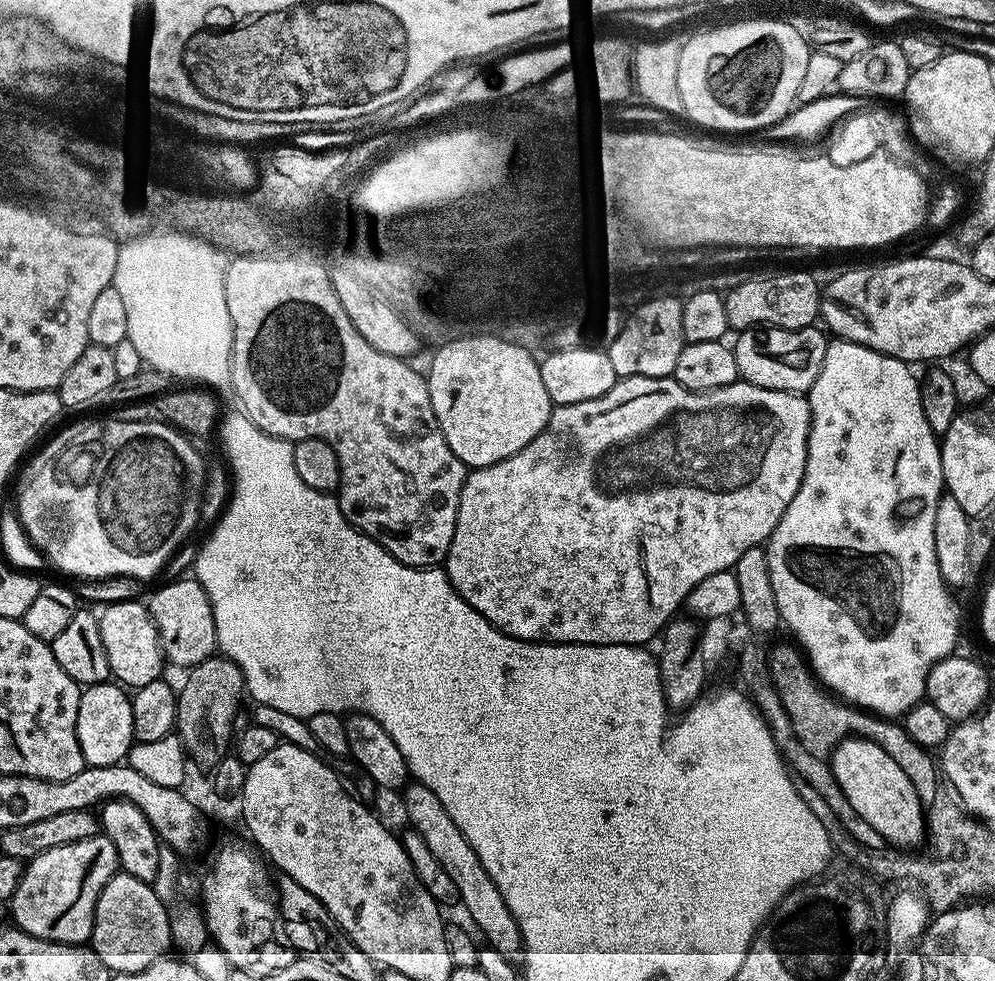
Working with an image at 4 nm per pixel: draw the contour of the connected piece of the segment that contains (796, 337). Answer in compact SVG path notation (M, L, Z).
M757 326L743 329L734 343L736 361L741 377L754 386L762 386L779 392L807 393L822 370L826 358L829 337L819 327L774 328Z

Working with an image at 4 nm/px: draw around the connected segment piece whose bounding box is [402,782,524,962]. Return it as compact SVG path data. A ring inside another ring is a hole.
M415 782L409 783L403 789L403 796L404 812L408 815L407 827L422 834L434 858L438 858L438 862L446 866L446 874L450 874L454 886L458 886L462 908L468 911L469 918L476 923L475 931L479 933L482 940L484 935L483 943L487 947L498 950L498 954L502 954L502 958L506 958L509 962L523 961L524 943L522 934L518 930L518 922L514 922L514 914L510 914L510 906L506 906L506 898L502 898L494 878L490 878L490 874L486 874L486 866L478 862L478 854L474 854L474 846L466 842L462 830L454 826L454 821L451 820L450 814L446 814L442 802L438 802L437 796L426 790L426 786Z

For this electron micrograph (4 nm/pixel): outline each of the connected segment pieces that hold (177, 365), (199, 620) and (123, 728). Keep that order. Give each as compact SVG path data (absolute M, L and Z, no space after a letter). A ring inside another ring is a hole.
M183 230L172 232L164 232L161 236L136 236L129 244L119 245L112 283L126 305L128 340L134 342L134 350L138 350L145 365L155 372L177 381L201 380L204 383L201 385L227 389L232 378L232 323L230 310L226 310L224 289L228 260L223 251L202 242L200 237Z
M195 578L162 585L149 600L146 600L146 607L158 630L160 648L164 651L165 661L169 665L177 664L181 670L187 670L210 658L217 651L214 610L210 606L206 590L202 590Z
M116 682L87 685L80 693L76 733L78 746L82 746L82 758L87 767L125 763L136 740L131 695Z

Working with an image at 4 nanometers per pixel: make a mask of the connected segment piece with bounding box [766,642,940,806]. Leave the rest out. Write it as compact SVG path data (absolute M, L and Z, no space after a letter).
M795 643L776 644L772 649L768 648L766 659L772 684L791 720L799 747L812 754L814 758L827 761L833 749L841 740L847 739L850 735L875 740L882 750L889 754L890 758L894 758L894 762L905 771L906 776L914 785L915 793L918 794L921 804L930 806L936 800L940 794L940 789L938 789L940 772L937 761L929 749L918 746L918 742L914 742L914 738L906 734L903 725L878 716L874 712L859 709L828 692L822 684L818 683L806 663L803 651Z

